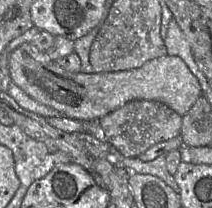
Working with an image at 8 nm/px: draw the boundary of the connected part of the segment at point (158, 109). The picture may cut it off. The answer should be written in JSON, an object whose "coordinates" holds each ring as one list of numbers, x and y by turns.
{"coordinates":[[134,100,100,119,106,141,128,158,137,158,150,147,181,135,182,116,164,103]]}

